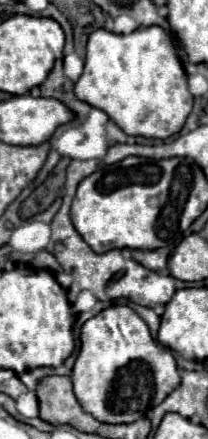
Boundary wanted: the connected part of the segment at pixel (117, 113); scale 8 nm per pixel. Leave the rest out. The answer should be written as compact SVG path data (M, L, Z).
M160 26L136 28L130 34L94 30L86 44L84 72L74 86L78 100L104 110L126 134L170 138L192 112L192 94L176 48Z

